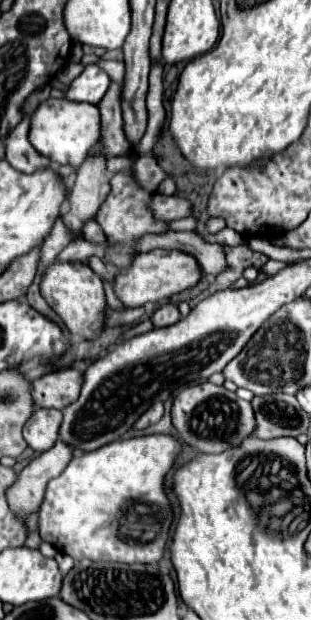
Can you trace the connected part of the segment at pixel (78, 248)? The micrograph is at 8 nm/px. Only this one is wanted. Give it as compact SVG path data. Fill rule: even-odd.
M74 239L72 243L68 243L60 253L58 253L58 261L86 261L88 257L96 255L100 259L104 259L104 251L106 251L106 243L104 245L94 245L86 239Z

